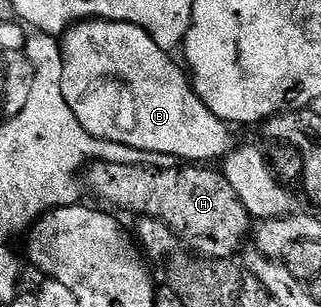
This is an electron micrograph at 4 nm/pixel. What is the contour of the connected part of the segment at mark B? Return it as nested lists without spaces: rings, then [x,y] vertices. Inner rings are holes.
[[[89,19],[86,21],[78,21],[76,24],[71,25],[68,28],[68,32],[63,34],[60,41],[60,50],[62,51],[62,79],[60,80],[60,86],[62,87],[62,99],[66,99],[66,107],[70,107],[70,111],[74,111],[74,119],[78,119],[78,123],[82,123],[82,127],[90,135],[94,135],[98,139],[103,141],[109,141],[110,143],[118,143],[119,145],[125,145],[131,149],[137,149],[138,151],[146,151],[147,153],[157,153],[158,155],[170,155],[176,158],[180,163],[192,163],[195,157],[205,157],[205,162],[216,163],[221,159],[228,156],[234,148],[234,140],[232,141],[233,130],[229,128],[225,122],[220,121],[210,111],[210,107],[206,107],[206,103],[202,103],[202,99],[196,94],[196,89],[192,86],[189,74],[176,66],[176,61],[171,52],[157,45],[150,47],[149,42],[144,39],[140,39],[140,42],[135,45],[132,41],[120,42],[120,37],[137,37],[138,39],[144,37],[142,27],[134,27],[134,23],[122,23],[121,21],[98,21],[95,19]]]

